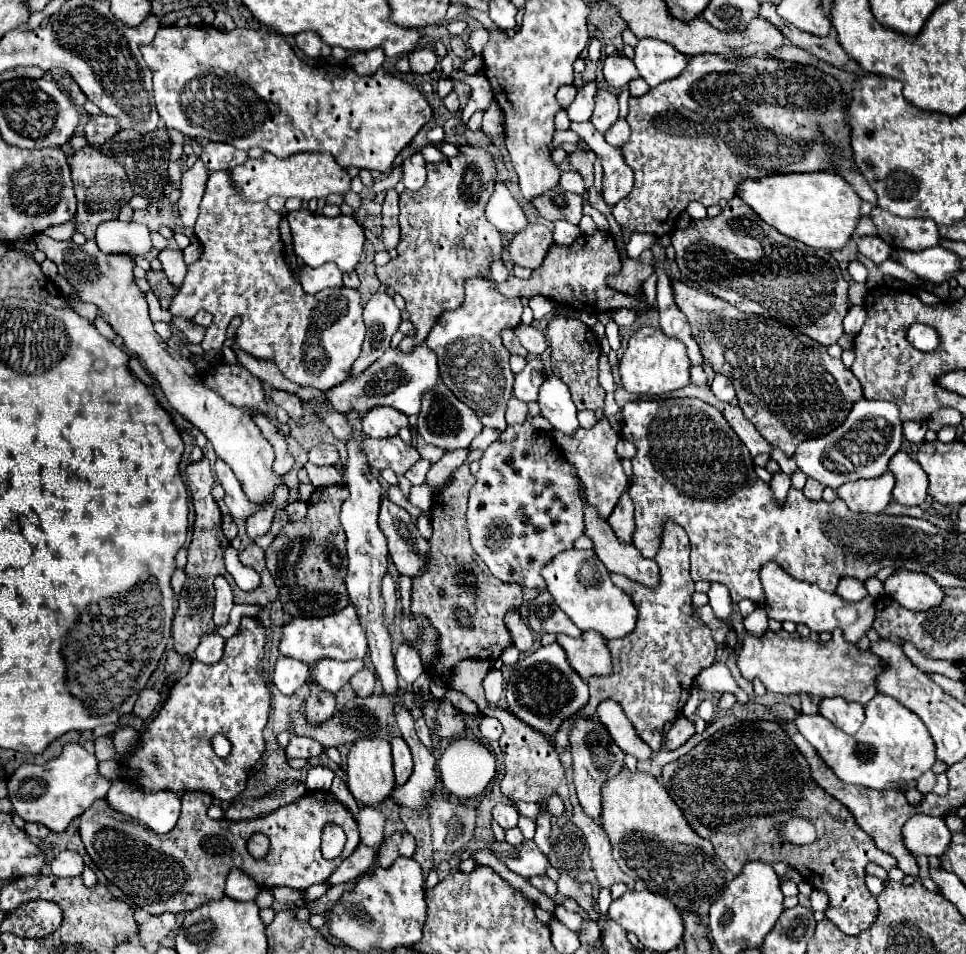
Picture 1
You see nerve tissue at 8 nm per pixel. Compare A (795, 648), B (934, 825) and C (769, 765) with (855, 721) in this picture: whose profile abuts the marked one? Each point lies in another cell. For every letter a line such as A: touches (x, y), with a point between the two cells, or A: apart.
A: touches (843, 699)
B: apart
C: apart

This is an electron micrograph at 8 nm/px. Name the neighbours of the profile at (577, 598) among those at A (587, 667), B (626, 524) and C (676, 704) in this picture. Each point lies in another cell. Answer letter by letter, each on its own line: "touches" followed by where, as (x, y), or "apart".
A: touches (598, 632)
B: apart
C: touches (631, 599)

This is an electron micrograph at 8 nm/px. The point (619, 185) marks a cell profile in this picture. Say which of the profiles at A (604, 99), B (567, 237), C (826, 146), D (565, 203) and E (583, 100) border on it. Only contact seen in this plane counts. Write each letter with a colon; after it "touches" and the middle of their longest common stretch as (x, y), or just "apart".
A: touches (596, 128)
B: apart
C: touches (633, 176)
D: apart
E: touches (580, 122)

